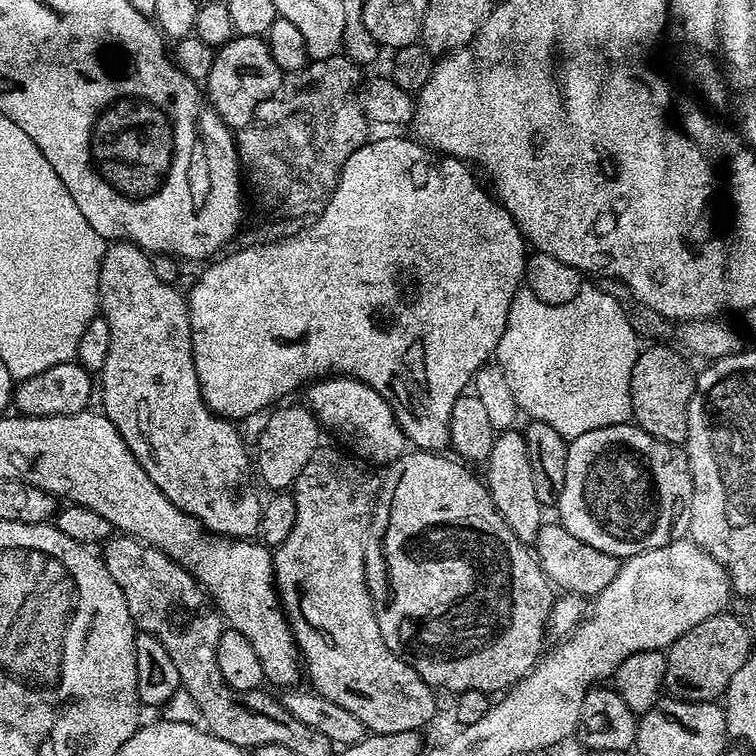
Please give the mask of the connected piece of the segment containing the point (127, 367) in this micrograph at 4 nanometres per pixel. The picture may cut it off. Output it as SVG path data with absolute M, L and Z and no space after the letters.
M115 241L104 249L104 257L100 259L100 277L98 278L100 294L98 297L98 308L102 313L106 326L110 328L110 354L106 354L106 366L98 374L98 380L104 383L104 408L103 415L108 417L110 422L122 434L126 446L134 454L142 466L142 470L150 476L150 482L158 488L169 499L172 505L181 508L188 516L193 516L200 525L209 533L226 536L229 538L252 538L259 533L261 519L261 501L258 500L236 500L236 491L240 488L240 483L244 480L248 468L250 472L250 452L244 449L244 440L236 433L237 425L231 420L225 420L223 416L218 416L211 412L206 406L204 396L200 392L200 379L194 366L192 357L192 327L188 317L188 301L183 295L176 293L177 289L171 284L159 281L154 275L152 262L149 253L128 241Z

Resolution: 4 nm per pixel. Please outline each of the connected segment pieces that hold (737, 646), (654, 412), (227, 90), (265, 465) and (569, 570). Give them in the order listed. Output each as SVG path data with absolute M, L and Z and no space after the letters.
M717 614L706 618L698 626L686 630L666 649L666 674L663 691L671 699L685 700L689 704L716 702L730 686L730 678L738 674L742 662L753 655L754 638L748 633L748 625L736 616Z
M664 346L648 347L645 347L637 356L630 378L631 419L636 427L644 430L646 434L650 434L658 440L664 440L667 444L683 445L688 438L688 411L692 396L696 392L696 376L688 369L687 362L674 349L660 348Z
M237 36L221 44L215 53L206 79L206 100L212 103L211 111L229 130L245 128L252 120L256 107L267 100L282 79L268 45L258 36Z
M277 407L271 413L272 417L264 424L264 429L260 432L260 437L256 440L256 452L254 448L254 468L260 471L260 480L270 490L288 490L295 484L298 474L302 474L302 466L310 462L312 455L321 447L320 436L322 429L316 422L316 417L312 415L307 407L301 408L280 408Z
M559 522L541 523L534 543L534 552L538 557L538 567L549 585L556 590L561 588L564 591L561 593L571 594L576 598L581 598L580 596L594 598L599 592L606 590L606 586L610 586L610 582L614 582L622 563L619 556L611 556L581 544Z

